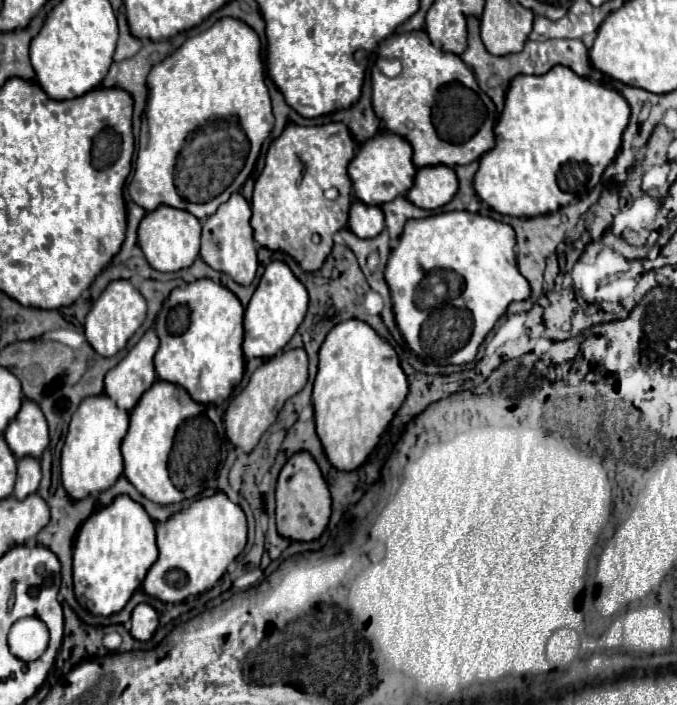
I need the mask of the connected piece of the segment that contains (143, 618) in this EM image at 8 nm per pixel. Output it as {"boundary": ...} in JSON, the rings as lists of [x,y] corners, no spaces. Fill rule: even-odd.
{"boundary":[[[138,604],[132,612],[132,628],[130,628],[132,638],[136,638],[140,642],[146,642],[154,636],[156,628],[158,628],[156,610],[148,604]]]}

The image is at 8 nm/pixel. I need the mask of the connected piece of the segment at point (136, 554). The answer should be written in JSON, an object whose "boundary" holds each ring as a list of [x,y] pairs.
{"boundary":[[[118,496],[114,504],[100,508],[78,530],[74,544],[74,596],[90,614],[112,616],[126,606],[136,590],[140,590],[156,558],[154,522],[130,496]]]}

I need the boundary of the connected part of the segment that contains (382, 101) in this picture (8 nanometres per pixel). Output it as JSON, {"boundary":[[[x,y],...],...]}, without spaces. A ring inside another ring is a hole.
{"boundary":[[[424,30],[406,32],[406,34],[392,34],[386,38],[380,48],[378,56],[382,58],[396,58],[402,62],[402,72],[396,78],[384,76],[376,66],[372,68],[372,106],[380,122],[388,132],[402,136],[414,148],[412,162],[416,168],[424,168],[430,164],[444,164],[444,166],[460,166],[478,160],[484,152],[494,148],[494,124],[496,124],[496,106],[492,98],[480,90],[474,72],[450,52],[442,52],[442,48],[434,46]]]}

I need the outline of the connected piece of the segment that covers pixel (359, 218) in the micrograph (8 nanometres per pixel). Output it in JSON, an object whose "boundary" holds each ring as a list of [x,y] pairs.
{"boundary":[[[354,202],[350,208],[348,228],[358,238],[374,238],[384,230],[384,216],[378,206],[368,206],[362,202]]]}

